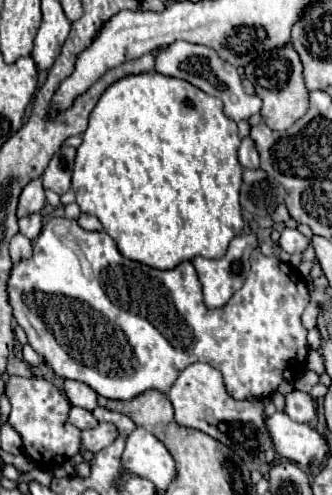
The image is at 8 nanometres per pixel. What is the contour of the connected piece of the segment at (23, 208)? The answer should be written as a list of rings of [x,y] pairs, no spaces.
[[[34,179],[22,189],[16,215],[26,217],[30,213],[38,213],[44,207],[44,203],[46,203],[46,197],[44,197],[44,189],[42,189],[42,181]]]

